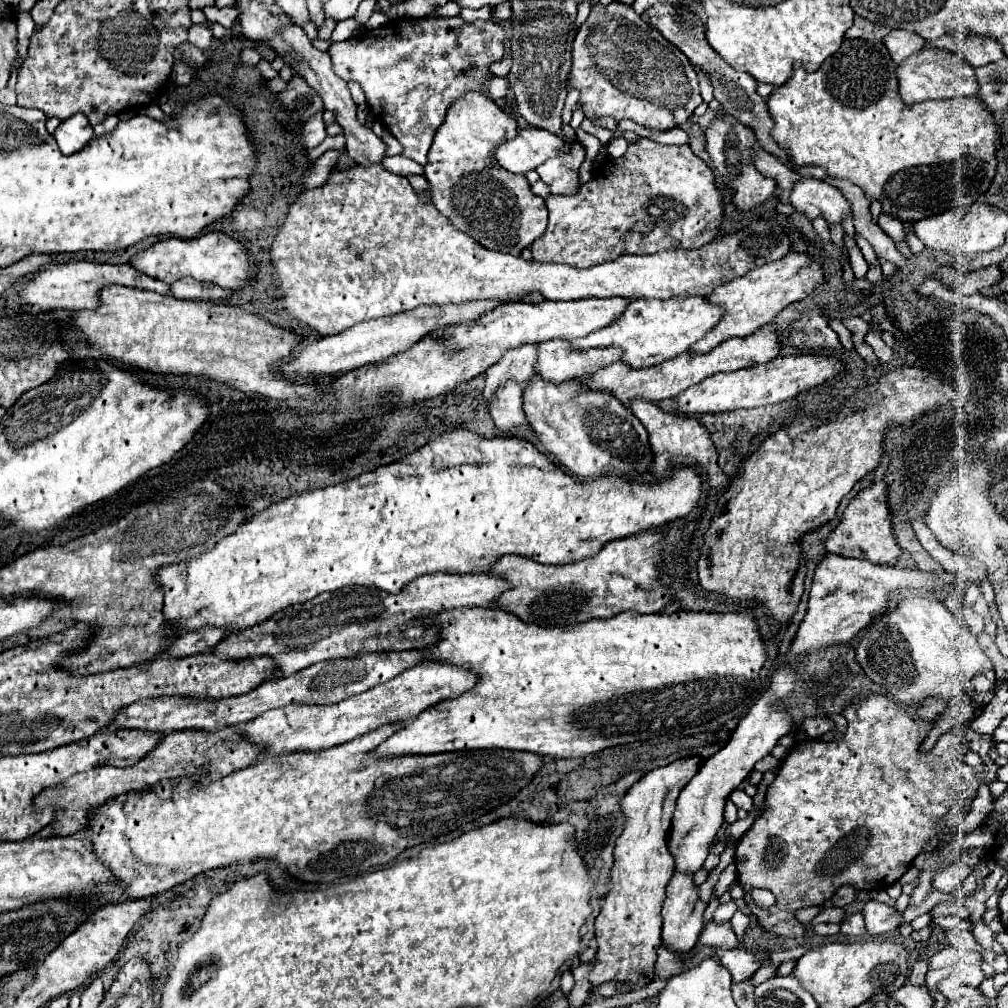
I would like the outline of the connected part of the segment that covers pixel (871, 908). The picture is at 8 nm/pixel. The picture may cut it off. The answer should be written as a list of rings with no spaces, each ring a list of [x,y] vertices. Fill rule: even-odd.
[[[868,901],[864,907],[864,919],[866,919],[866,929],[870,935],[880,935],[888,933],[898,927],[902,915],[894,911],[892,907],[878,903],[878,901]]]

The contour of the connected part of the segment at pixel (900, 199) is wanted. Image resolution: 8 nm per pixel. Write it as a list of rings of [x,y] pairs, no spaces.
[[[844,39],[842,47],[814,73],[794,63],[794,75],[784,85],[776,87],[768,99],[768,109],[774,119],[772,137],[790,151],[794,165],[820,165],[826,167],[832,177],[854,181],[864,189],[868,199],[882,201],[886,215],[902,223],[920,221],[952,207],[976,203],[988,191],[998,165],[998,125],[990,109],[980,97],[932,99],[906,105],[898,95],[894,71],[894,61],[884,43],[878,41],[872,45],[864,39]]]

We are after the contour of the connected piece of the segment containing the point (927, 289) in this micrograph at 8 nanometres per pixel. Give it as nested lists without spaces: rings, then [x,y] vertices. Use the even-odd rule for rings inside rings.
[[[926,279],[922,285],[920,285],[920,293],[922,295],[944,295],[948,289],[936,281],[936,279]]]

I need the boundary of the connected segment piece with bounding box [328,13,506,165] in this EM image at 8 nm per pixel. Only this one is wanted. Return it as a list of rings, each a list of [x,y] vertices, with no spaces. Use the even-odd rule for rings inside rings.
[[[428,13],[420,19],[412,17],[392,19],[388,21],[388,25],[382,25],[378,29],[366,31],[362,35],[350,37],[340,43],[332,43],[328,53],[332,57],[332,69],[338,77],[362,85],[366,101],[368,105],[374,107],[376,117],[402,143],[404,147],[402,155],[424,165],[434,133],[444,123],[452,103],[468,91],[486,93],[484,83],[492,75],[490,65],[502,61],[504,49],[506,49],[506,33],[492,19],[466,23],[462,17],[438,17],[436,13]]]

